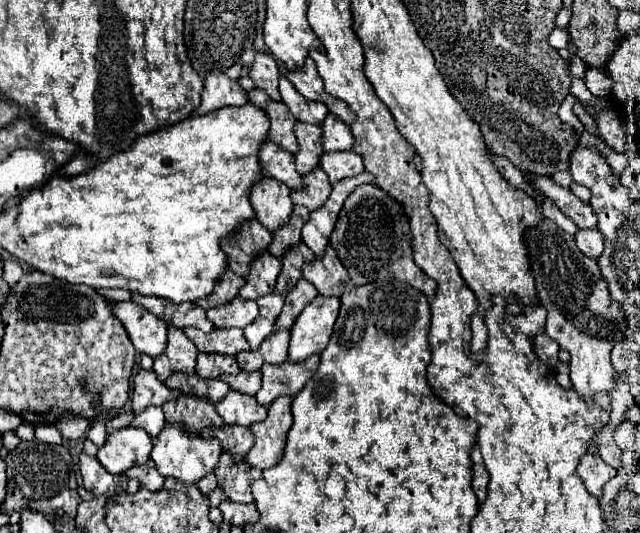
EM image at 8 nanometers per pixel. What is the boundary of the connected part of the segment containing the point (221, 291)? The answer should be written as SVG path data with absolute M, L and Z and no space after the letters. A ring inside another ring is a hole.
M228 270L224 274L224 280L220 280L220 284L216 284L216 292L212 292L212 296L204 296L204 300L196 302L200 304L202 308L216 308L216 306L222 306L226 302L230 302L232 298L236 298L238 290L246 284L244 278L236 276L232 270Z

